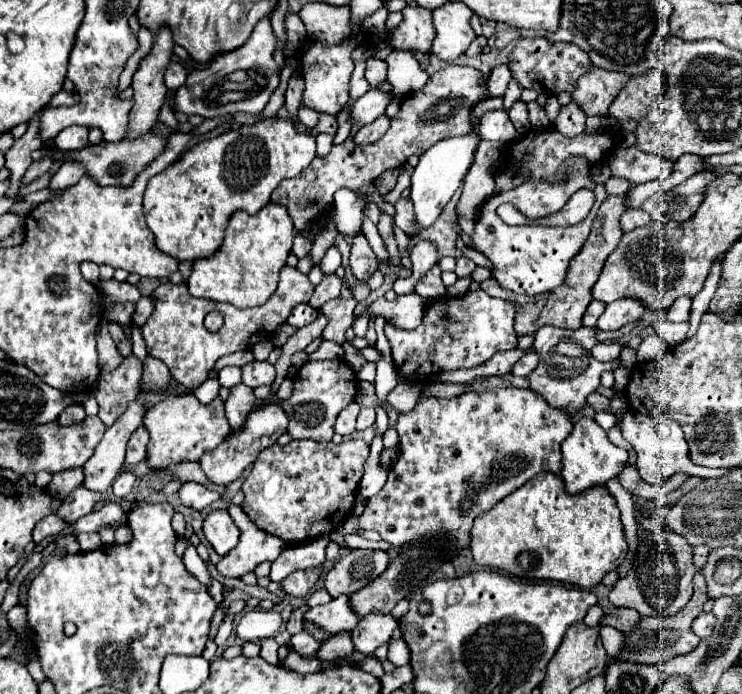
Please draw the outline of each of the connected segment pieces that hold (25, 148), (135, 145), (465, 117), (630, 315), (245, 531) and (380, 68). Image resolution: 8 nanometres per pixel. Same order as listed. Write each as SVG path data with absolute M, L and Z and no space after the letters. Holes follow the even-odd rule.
M39 115L33 117L33 121L29 121L29 129L27 133L15 141L15 145L5 153L5 167L9 169L9 179L11 179L11 185L5 193L5 197L9 199L15 199L17 197L17 191L21 187L21 177L25 175L25 171L29 169L29 165L33 163L31 159L31 151L39 149L43 143L39 139Z
M145 133L137 139L123 139L123 141L117 141L117 143L101 141L99 145L91 145L91 147L85 147L81 151L71 151L71 153L55 151L55 159L75 159L75 161L83 163L87 167L87 173L91 177L95 177L95 181L99 185L129 187L135 181L135 177L165 151L165 147L167 147L167 137Z
M449 65L437 71L433 77L429 77L423 89L403 99L399 113L391 119L391 127L381 139L361 149L357 149L353 137L345 139L341 145L335 145L329 155L315 157L313 163L299 173L299 177L281 181L281 185L271 193L271 203L283 205L289 211L295 229L303 231L307 225L327 217L335 191L357 191L363 185L371 185L383 171L401 167L411 155L421 155L437 141L471 133L471 107L485 91L487 87L483 87L481 73L471 67ZM315 207L321 213L313 213Z
M619 299L605 307L603 315L597 319L597 329L617 331L627 323L635 323L645 313L645 307L637 299Z
M231 505L229 515L241 531L241 537L237 547L225 557L221 557L221 561L217 563L217 571L223 577L243 577L245 573L253 571L259 563L275 561L285 551L281 539L265 531L259 531L241 507Z
M375 57L367 59L367 67L365 67L365 79L369 81L369 85L371 85L371 87L375 87L377 83L385 81L385 77L387 77L387 65L385 65L385 61L375 59Z

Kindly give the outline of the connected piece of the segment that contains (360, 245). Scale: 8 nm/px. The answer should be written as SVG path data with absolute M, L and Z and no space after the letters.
M363 235L355 237L355 243L351 247L349 267L355 275L355 279L359 279L359 281L367 281L379 267L375 261L375 253L371 251L371 247Z

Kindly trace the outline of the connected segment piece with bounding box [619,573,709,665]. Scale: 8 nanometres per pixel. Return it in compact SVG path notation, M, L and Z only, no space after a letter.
M701 573L695 575L695 593L689 601L689 605L677 613L675 617L669 619L661 619L661 617L643 617L639 623L639 629L631 631L629 637L625 637L625 649L619 655L619 661L633 661L633 663L663 663L667 659L673 659L677 655L689 653L699 645L699 637L691 631L691 623L693 619L703 611L705 601L709 601L709 593L707 593L707 585Z

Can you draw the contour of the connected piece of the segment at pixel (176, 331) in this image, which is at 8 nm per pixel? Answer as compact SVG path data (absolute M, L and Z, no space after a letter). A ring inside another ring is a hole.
M285 265L281 269L279 285L273 297L269 297L265 305L253 309L237 309L233 305L191 297L185 283L163 283L151 293L151 297L155 297L153 313L141 329L147 345L147 355L163 361L177 383L185 385L189 391L195 391L205 379L209 379L209 373L213 371L217 359L235 351L249 351L255 343L269 339L277 331L277 327L287 321L295 305L307 303L311 299L313 289L315 287L309 283L307 275L299 273L295 267ZM209 311L223 313L225 323L217 333L209 333L203 327L203 319Z

